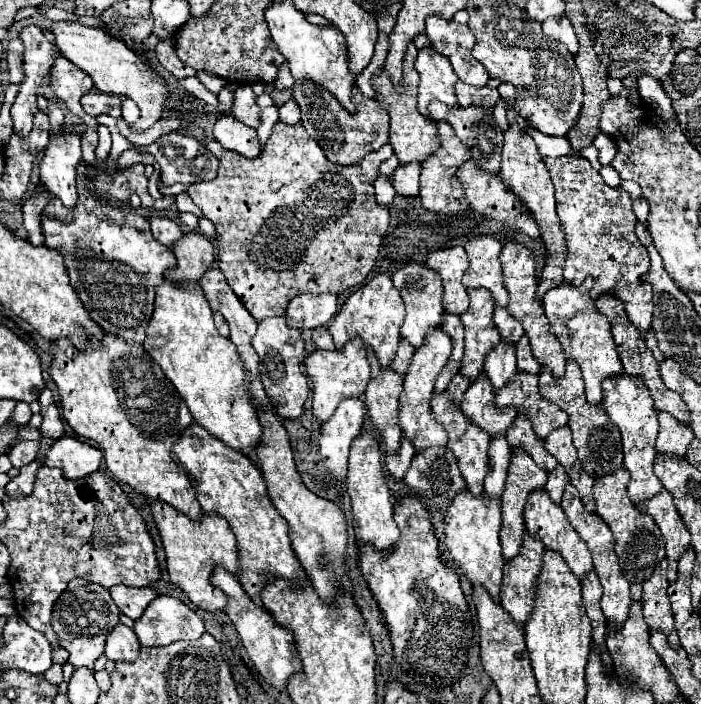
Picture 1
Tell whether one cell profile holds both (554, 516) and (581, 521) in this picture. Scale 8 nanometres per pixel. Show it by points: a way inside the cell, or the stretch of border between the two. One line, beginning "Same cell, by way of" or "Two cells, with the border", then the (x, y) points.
Two cells, with the border (561, 505), (566, 513), (568, 522), (570, 522), (572, 528), (580, 535), (580, 538), (586, 543), (588, 550), (592, 553), (593, 569)

